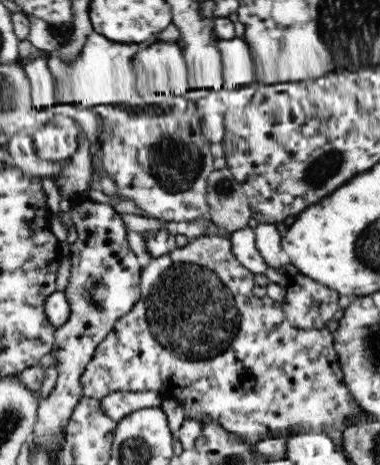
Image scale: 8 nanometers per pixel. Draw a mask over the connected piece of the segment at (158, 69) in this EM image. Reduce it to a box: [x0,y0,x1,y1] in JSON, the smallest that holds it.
[133,43,188,96]

